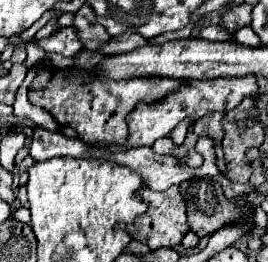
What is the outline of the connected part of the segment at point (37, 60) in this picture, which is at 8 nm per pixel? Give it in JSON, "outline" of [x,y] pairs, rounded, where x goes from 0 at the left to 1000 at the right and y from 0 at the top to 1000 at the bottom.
{"outline":[[[112,164],[104,179],[97,179],[101,195],[101,225],[90,237],[97,256],[112,263],[116,256],[160,240],[172,198],[160,187],[149,187],[134,164]]]}

